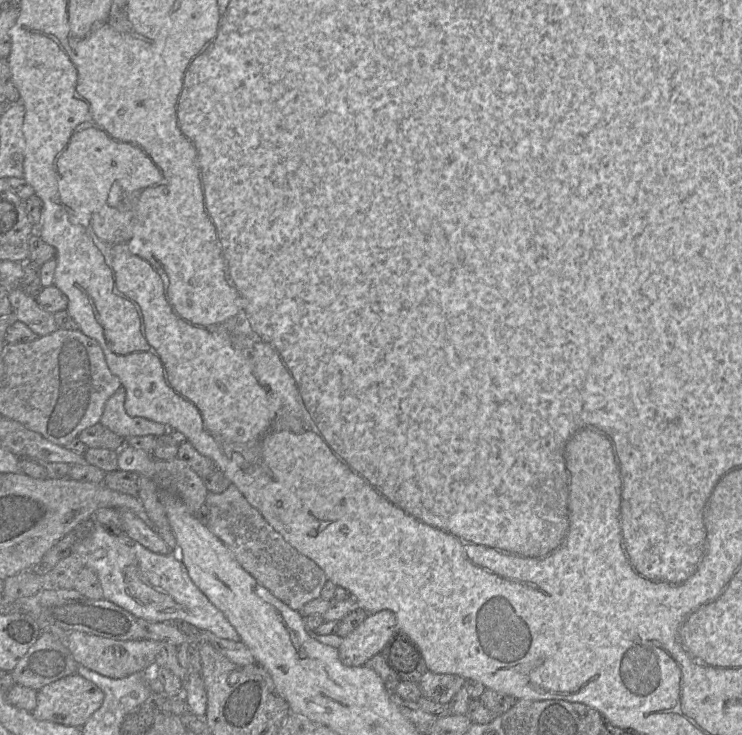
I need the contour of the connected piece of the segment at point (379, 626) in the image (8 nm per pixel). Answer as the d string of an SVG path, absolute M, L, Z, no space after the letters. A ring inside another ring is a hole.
M391 610L368 614L338 647L339 659L349 667L364 665L380 653L396 631L396 615Z

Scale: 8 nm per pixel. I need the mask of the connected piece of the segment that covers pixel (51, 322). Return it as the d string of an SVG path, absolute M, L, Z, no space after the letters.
M18 286L10 287L8 298L14 318L27 325L39 337L58 329L53 314L42 309L35 298Z

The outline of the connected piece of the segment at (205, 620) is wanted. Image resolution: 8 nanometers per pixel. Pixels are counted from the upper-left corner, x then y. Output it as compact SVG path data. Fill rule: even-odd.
M94 520L80 525L90 526L90 532L74 543L72 551L80 555L83 567L95 570L104 599L149 622L187 622L220 638L241 640L224 614L193 583L178 555L151 552L126 534L110 535Z

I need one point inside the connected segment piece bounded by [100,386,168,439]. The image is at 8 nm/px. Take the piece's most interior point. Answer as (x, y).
(114, 417)

